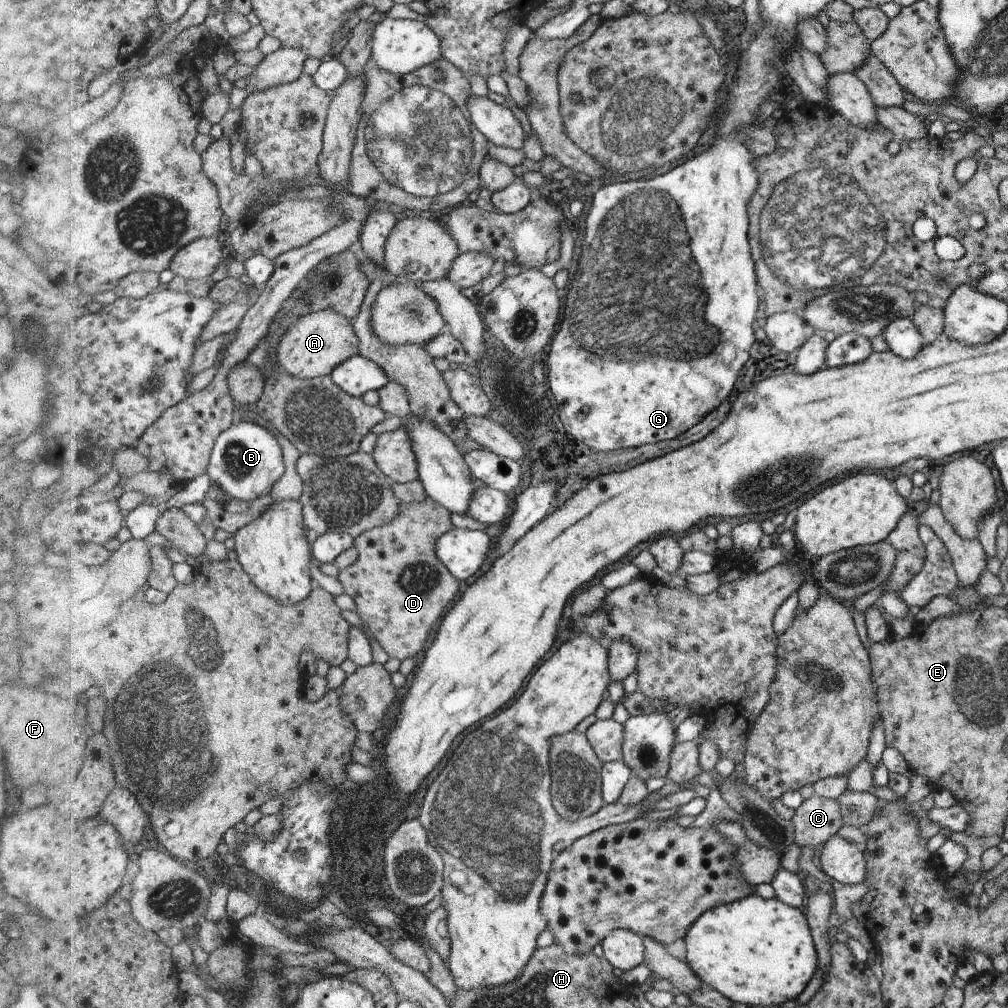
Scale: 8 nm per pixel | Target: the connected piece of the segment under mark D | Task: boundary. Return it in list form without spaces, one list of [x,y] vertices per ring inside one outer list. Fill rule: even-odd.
[[[426,496],[423,501],[400,503],[399,511],[394,517],[394,520],[380,525],[379,527],[371,528],[370,530],[362,533],[360,536],[357,536],[356,545],[354,546],[356,552],[358,552],[357,559],[353,561],[346,569],[339,569],[337,579],[345,588],[345,593],[349,594],[353,598],[354,604],[356,604],[355,612],[363,621],[363,624],[368,626],[369,632],[387,652],[389,658],[398,659],[400,662],[402,662],[403,660],[406,660],[406,658],[414,658],[416,653],[424,650],[424,644],[428,642],[428,636],[432,634],[432,630],[436,628],[436,624],[440,622],[440,618],[444,616],[444,613],[446,610],[448,610],[448,606],[454,602],[454,598],[456,598],[456,596],[458,596],[458,592],[460,592],[459,580],[446,568],[445,564],[442,564],[442,561],[437,557],[436,546],[438,540],[440,540],[441,536],[448,531],[452,531],[450,512],[448,512],[445,505],[441,505],[437,500],[430,498],[430,496]]]

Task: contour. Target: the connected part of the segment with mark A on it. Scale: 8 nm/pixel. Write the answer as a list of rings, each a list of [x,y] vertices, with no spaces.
[[[324,309],[302,317],[283,336],[279,346],[281,367],[297,378],[328,376],[339,364],[359,354],[360,340],[350,321],[333,309]]]

